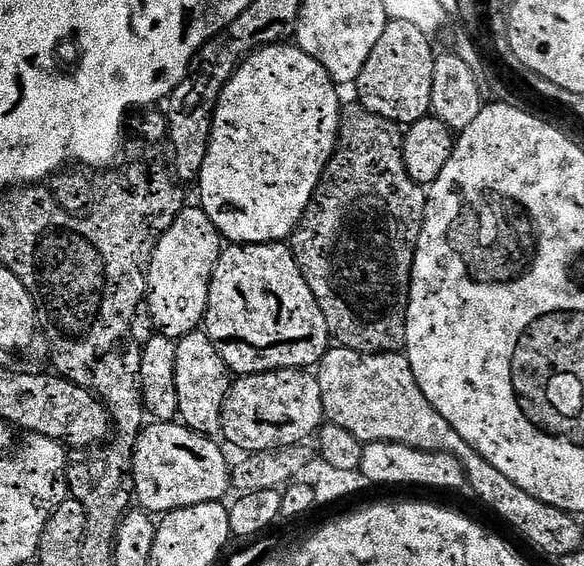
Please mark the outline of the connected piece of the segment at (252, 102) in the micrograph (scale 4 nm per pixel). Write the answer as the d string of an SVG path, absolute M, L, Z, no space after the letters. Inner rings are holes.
M293 43L262 45L237 65L213 106L213 126L199 176L199 207L226 242L268 245L292 238L337 149L341 97L328 71Z

